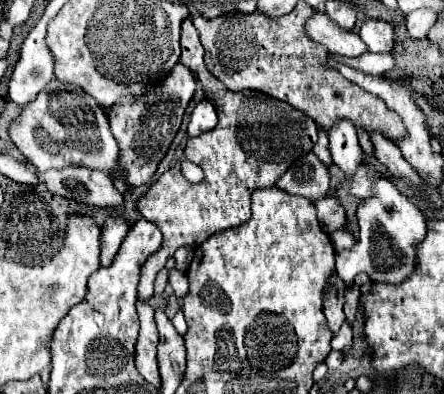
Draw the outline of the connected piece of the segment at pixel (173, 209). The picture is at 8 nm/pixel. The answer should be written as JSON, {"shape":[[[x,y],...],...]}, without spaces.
{"shape":[[[191,19],[183,21],[181,49],[181,63],[195,71],[207,99],[215,103],[219,123],[213,131],[191,137],[183,153],[183,159],[191,159],[205,171],[205,179],[201,183],[189,183],[177,163],[165,171],[137,201],[139,213],[153,221],[163,233],[161,249],[149,255],[141,267],[141,281],[137,285],[139,301],[151,299],[149,293],[153,291],[155,275],[165,267],[167,259],[173,257],[179,247],[199,247],[211,235],[249,221],[253,189],[273,187],[289,169],[289,165],[301,155],[309,153],[317,143],[315,121],[299,109],[259,91],[233,93],[217,77],[213,77],[203,63],[205,51]]]}

